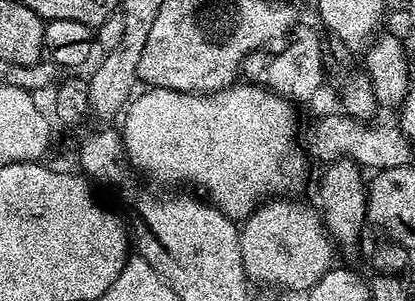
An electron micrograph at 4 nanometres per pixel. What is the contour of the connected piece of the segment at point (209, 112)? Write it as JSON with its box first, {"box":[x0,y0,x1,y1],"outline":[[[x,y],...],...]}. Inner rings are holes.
{"box":[120,83,308,223],"outline":[[[235,83],[229,85],[227,89],[221,89],[215,93],[185,93],[184,91],[156,89],[153,87],[147,88],[142,92],[146,93],[140,94],[141,92],[139,92],[127,104],[124,116],[121,118],[121,121],[123,121],[122,125],[120,124],[120,136],[125,160],[127,162],[131,161],[144,176],[151,177],[152,180],[159,181],[162,185],[178,185],[174,187],[195,185],[199,189],[195,190],[199,194],[205,195],[208,198],[209,204],[217,207],[225,217],[232,217],[238,223],[245,221],[259,205],[277,198],[279,195],[301,194],[298,192],[306,185],[306,161],[308,162],[308,157],[304,152],[303,146],[302,149],[298,146],[298,113],[294,110],[297,109],[295,102],[287,100],[279,93],[274,93],[271,89],[263,89],[261,85],[253,83]]]}

